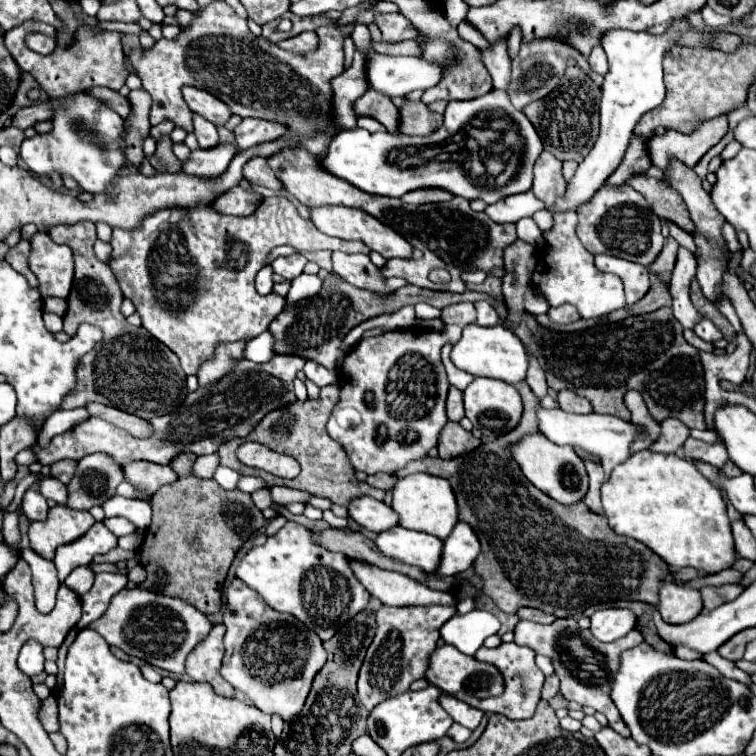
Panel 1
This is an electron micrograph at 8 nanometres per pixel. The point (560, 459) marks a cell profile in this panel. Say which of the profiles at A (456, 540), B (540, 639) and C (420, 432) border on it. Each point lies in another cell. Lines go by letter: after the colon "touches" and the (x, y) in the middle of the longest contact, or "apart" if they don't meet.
A: apart
B: apart
C: apart

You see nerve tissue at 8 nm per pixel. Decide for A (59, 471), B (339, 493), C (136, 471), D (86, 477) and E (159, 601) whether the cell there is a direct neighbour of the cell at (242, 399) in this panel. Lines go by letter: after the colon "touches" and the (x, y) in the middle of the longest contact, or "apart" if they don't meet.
A: touches (63, 459)
B: touches (266, 414)
C: touches (147, 461)
D: touches (103, 453)
E: apart

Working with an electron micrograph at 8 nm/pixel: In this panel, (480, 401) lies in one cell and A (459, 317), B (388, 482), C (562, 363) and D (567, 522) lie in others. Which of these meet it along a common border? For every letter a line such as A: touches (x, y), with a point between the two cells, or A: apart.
A: apart
B: apart
C: apart
D: touches (518, 421)

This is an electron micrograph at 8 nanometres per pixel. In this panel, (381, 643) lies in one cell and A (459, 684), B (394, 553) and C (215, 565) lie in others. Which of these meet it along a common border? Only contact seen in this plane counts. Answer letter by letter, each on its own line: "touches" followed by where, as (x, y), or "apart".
A: touches (427, 662)
B: apart
C: apart

